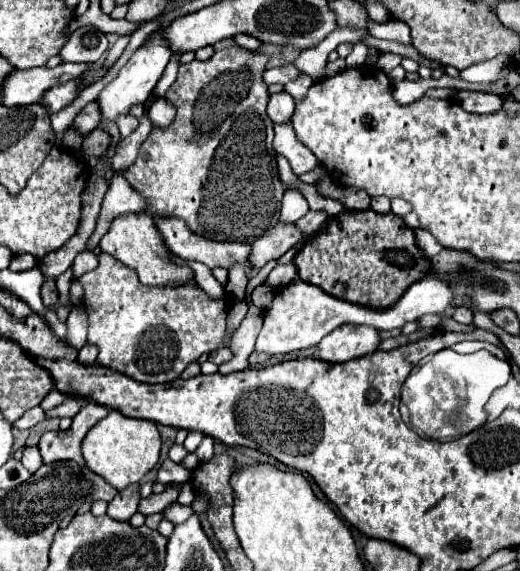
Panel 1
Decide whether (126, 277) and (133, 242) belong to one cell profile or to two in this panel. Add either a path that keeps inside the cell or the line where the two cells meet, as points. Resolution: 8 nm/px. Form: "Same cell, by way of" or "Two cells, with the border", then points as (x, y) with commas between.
Two cells, with the border (101, 253), (111, 254), (120, 262), (126, 264), (126, 266), (134, 268), (140, 282), (146, 286), (181, 286), (195, 281)

